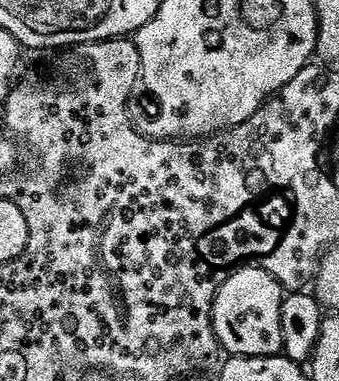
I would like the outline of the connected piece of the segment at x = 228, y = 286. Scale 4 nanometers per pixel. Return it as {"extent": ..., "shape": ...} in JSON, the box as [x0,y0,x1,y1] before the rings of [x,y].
{"extent":[214,269,282,357],"shape":[[[240,269],[231,272],[214,300],[214,330],[219,346],[230,357],[276,357],[282,353],[280,307],[282,284],[263,269]]]}

